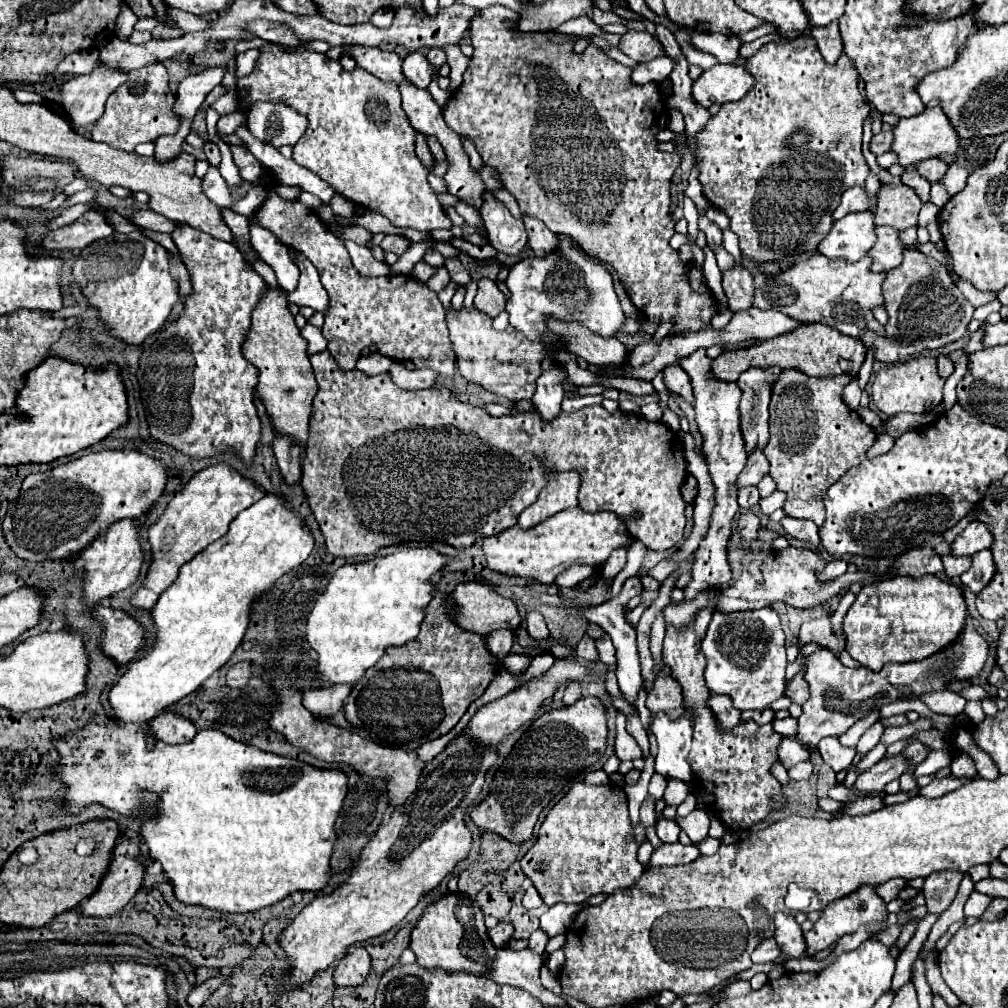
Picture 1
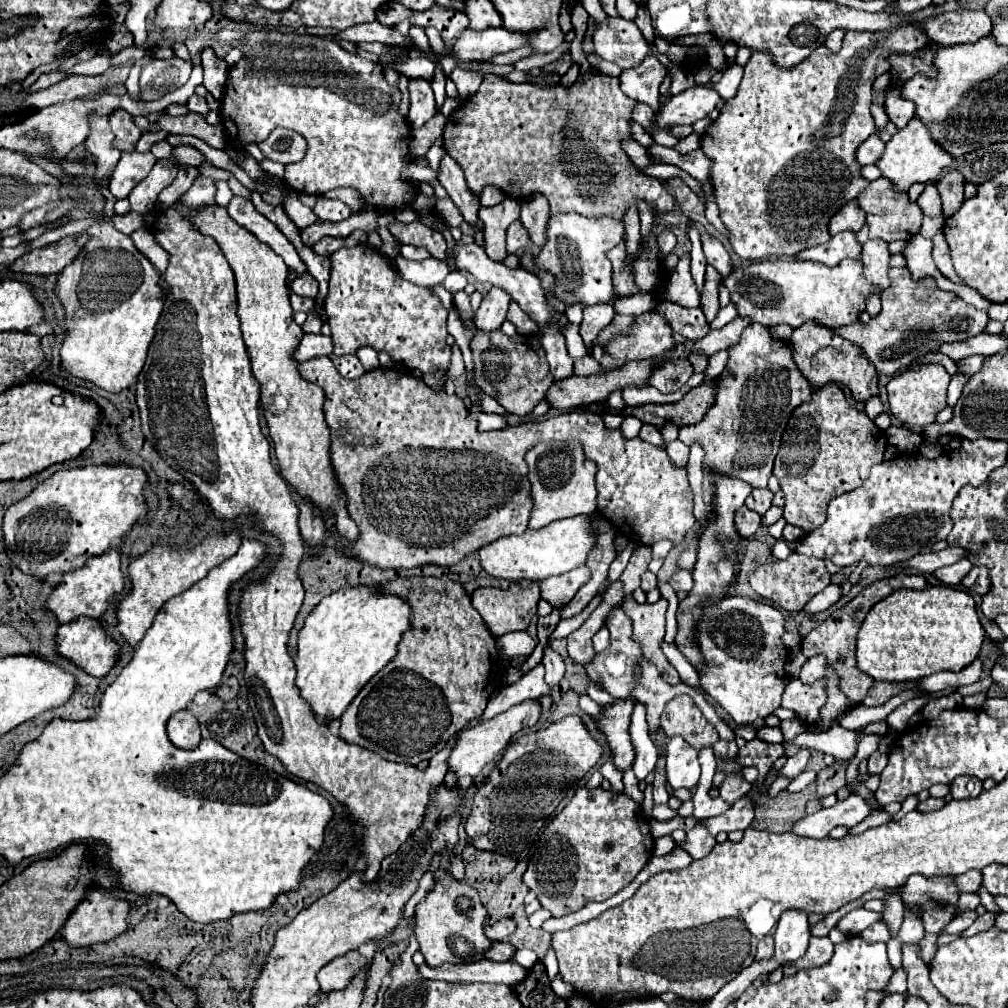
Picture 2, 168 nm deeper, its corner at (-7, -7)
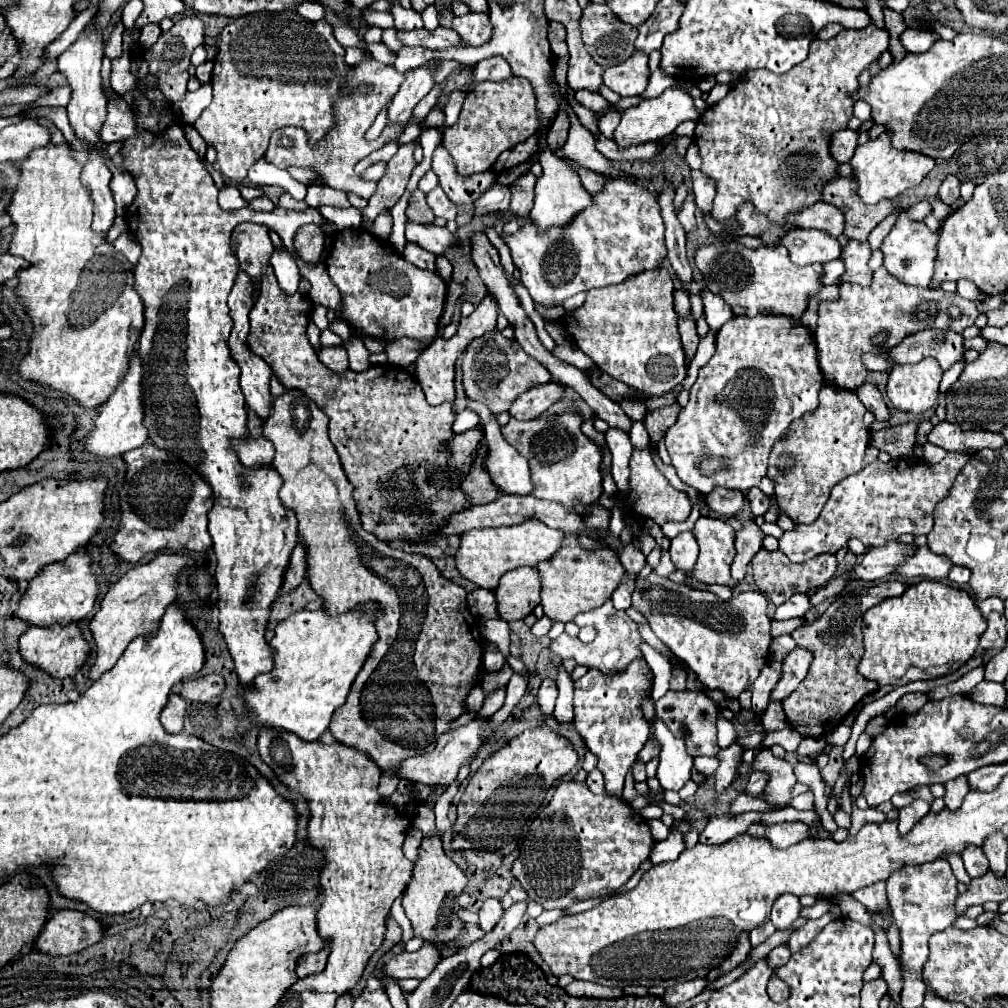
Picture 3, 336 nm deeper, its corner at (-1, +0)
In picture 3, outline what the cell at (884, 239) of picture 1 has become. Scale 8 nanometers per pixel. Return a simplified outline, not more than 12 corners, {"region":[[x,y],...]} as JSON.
{"region":[[849,240],[841,248],[845,272],[839,282],[867,286],[871,248],[867,242]]}

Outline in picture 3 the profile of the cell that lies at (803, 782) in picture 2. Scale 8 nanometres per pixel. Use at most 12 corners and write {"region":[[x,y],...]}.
{"region":[[761,750],[751,770],[767,772],[769,808],[787,808],[797,782],[793,766]]}

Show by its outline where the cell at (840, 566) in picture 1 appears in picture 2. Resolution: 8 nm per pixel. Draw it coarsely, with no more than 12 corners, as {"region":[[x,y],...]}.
{"region":[[829,583],[805,607],[805,613],[819,613],[837,603],[841,583]]}

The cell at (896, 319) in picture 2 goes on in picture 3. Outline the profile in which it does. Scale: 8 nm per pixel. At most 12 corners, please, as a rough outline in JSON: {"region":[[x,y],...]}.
{"region":[[881,266],[819,306],[823,374],[857,390],[861,354],[925,328],[963,332],[981,312]]}

